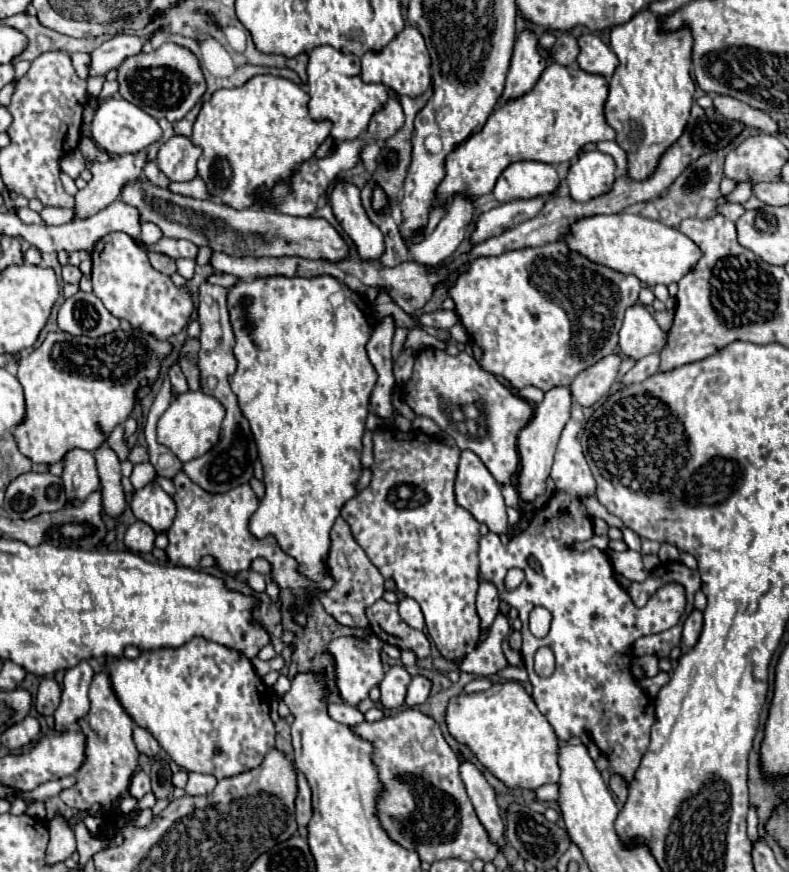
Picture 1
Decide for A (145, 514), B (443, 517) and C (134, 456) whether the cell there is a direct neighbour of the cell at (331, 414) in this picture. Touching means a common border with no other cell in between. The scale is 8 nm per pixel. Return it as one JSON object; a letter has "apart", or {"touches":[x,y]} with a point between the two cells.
{"A":"apart","B":{"touches":[345,503]},"C":"apart"}

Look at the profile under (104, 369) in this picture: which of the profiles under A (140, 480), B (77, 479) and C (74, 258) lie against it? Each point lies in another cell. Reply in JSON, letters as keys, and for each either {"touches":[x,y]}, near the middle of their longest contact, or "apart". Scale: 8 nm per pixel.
{"A":"apart","B":{"touches":[77,448]},"C":"apart"}

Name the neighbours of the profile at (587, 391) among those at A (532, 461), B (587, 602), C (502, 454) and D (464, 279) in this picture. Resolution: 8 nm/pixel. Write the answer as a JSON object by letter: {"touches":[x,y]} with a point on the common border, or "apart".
{"A":{"touches":[570,395]},"B":{"touches":[579,406]},"C":"apart","D":{"touches":[591,365]}}

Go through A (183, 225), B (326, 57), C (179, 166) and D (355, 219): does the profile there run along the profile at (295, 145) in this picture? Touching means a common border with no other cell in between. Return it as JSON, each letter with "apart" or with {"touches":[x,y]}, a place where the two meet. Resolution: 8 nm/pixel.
{"A":{"touches":[231,205]},"B":{"touches":[312,117]},"C":{"touches":[200,154]},"D":"apart"}

